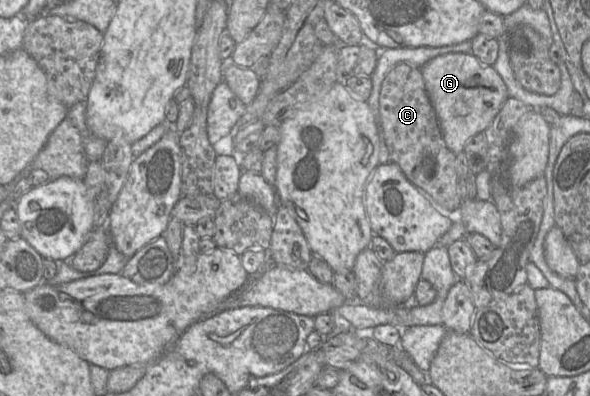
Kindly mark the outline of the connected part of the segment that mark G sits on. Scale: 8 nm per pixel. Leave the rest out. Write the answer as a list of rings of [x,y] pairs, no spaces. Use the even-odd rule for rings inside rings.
[[[472,53],[439,55],[420,70],[444,142],[454,154],[463,152],[472,136],[488,128],[509,97],[506,85],[495,68],[483,65]]]

